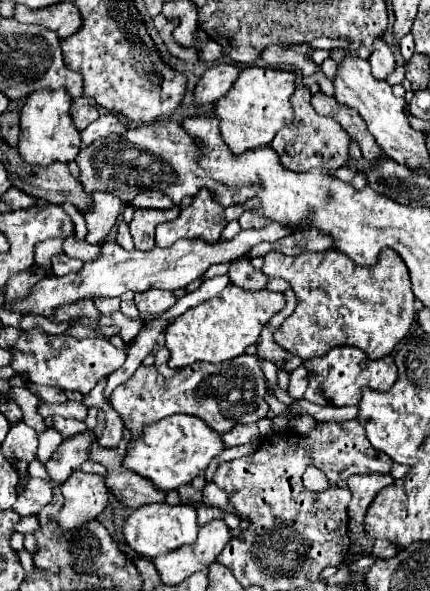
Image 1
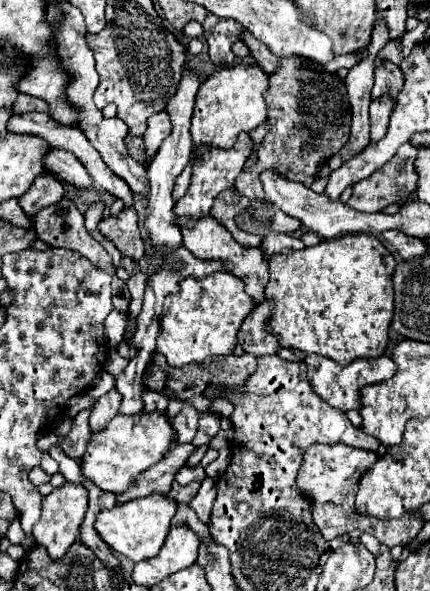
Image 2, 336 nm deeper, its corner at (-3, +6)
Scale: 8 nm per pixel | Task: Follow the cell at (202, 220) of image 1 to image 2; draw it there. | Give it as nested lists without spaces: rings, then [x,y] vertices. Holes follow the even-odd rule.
[[[241,133],[237,143],[231,149],[211,149],[209,153],[205,153],[201,159],[193,161],[193,177],[191,177],[191,185],[187,189],[187,193],[175,203],[173,213],[177,217],[189,217],[189,221],[199,221],[201,217],[211,215],[211,207],[215,203],[215,197],[233,187],[237,175],[243,171],[243,165],[249,157],[251,151],[251,137],[247,133]]]

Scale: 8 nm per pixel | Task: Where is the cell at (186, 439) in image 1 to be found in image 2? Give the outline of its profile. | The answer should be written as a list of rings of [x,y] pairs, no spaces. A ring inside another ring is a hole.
[[[119,413],[103,431],[93,433],[83,455],[83,475],[91,479],[97,487],[111,493],[123,493],[135,485],[137,477],[159,463],[171,445],[177,441],[177,431],[173,429],[169,417],[163,413]]]

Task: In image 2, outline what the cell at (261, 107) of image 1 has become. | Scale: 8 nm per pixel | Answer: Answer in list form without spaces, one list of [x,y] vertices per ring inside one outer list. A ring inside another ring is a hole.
[[[235,65],[213,73],[201,87],[195,99],[191,137],[195,145],[209,143],[219,149],[229,149],[239,133],[249,133],[267,121],[269,107],[265,93],[269,91],[269,75],[259,65]]]

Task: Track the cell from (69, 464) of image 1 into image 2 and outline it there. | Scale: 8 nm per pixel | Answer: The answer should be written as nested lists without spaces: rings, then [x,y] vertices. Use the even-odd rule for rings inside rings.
[[[111,389],[107,395],[97,399],[89,417],[91,433],[99,433],[101,429],[105,429],[105,425],[119,413],[119,407],[121,407],[121,395],[117,389]]]

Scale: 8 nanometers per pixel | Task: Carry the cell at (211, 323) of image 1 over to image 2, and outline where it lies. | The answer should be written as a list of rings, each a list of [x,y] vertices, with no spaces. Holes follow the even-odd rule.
[[[229,271],[205,279],[187,277],[179,281],[179,293],[165,297],[157,353],[165,355],[171,367],[205,361],[205,357],[213,355],[229,355],[237,345],[237,329],[253,309],[255,301],[245,293],[245,283]]]

